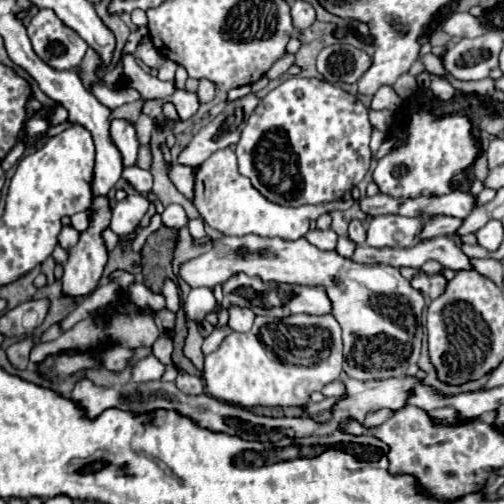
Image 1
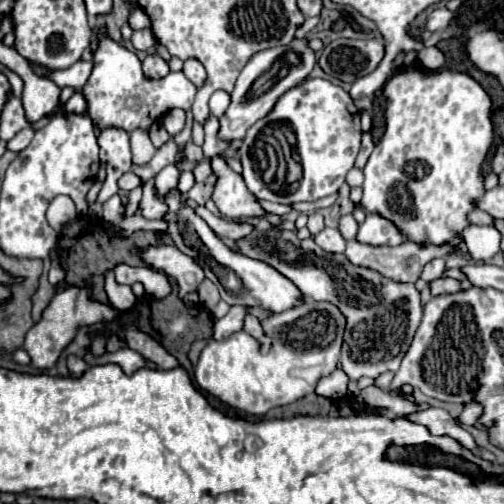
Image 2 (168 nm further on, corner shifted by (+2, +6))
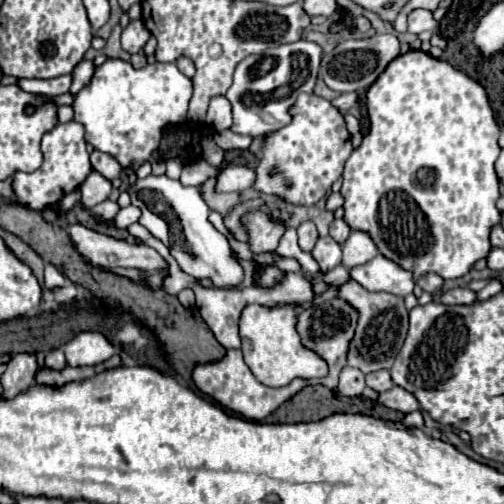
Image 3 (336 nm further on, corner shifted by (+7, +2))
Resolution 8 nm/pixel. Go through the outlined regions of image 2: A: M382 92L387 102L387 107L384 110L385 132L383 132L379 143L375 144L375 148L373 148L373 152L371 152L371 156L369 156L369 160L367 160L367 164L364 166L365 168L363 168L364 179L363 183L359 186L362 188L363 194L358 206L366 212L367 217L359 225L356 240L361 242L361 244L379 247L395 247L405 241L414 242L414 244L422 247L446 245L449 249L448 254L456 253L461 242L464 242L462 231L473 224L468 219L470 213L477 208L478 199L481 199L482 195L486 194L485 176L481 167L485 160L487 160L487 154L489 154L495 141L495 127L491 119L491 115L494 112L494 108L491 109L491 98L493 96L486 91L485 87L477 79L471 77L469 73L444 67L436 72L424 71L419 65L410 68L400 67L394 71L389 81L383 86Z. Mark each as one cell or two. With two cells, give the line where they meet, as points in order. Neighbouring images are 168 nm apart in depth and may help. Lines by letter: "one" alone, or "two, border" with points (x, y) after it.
A: two, border (366, 213), (377, 213), (388, 219), (406, 240)

